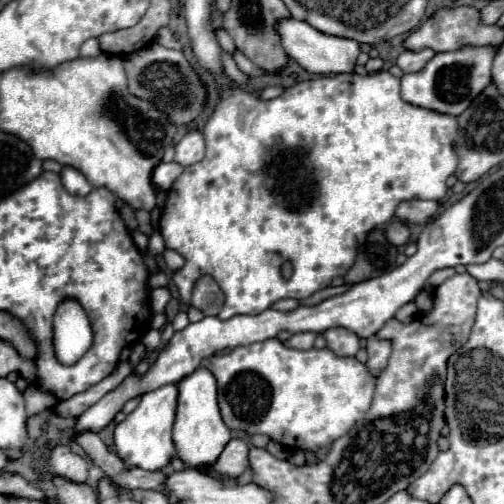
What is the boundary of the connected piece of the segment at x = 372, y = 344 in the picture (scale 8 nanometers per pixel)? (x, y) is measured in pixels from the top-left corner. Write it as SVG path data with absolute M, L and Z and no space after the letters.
M371 336L367 340L367 354L369 354L369 360L367 360L367 368L379 376L379 372L385 368L389 356L391 356L391 342L389 340L381 340L377 336Z

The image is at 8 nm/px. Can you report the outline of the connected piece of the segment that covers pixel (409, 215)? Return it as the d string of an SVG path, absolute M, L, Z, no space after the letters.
M419 198L405 200L397 206L395 218L399 218L401 222L407 222L407 224L423 226L433 218L437 208L439 208L439 204L433 202L433 200L419 200Z

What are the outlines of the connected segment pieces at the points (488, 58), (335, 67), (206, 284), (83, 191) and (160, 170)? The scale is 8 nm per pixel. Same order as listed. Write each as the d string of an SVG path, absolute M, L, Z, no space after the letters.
M463 46L453 52L435 54L419 72L401 78L401 98L413 106L427 108L439 114L459 116L489 84L491 66L497 56L497 46Z
M295 18L281 20L281 24L277 24L277 30L281 32L281 44L283 44L285 52L297 64L301 64L307 72L311 72L311 74L323 74L323 76L343 74L343 72L355 72L357 56L359 56L359 44L355 40L327 36L323 32L317 32L307 22L301 22L301 20L295 20Z
M201 276L195 282L191 306L201 310L205 316L217 316L223 306L223 300L225 300L225 296L211 276Z
M63 166L61 182L63 182L65 190L73 196L87 196L93 190L93 186L89 186L85 176L81 172L77 172L75 168L71 168L71 166Z
M161 162L155 170L153 170L153 184L159 186L161 190L169 190L173 186L173 182L181 176L183 166L177 162Z

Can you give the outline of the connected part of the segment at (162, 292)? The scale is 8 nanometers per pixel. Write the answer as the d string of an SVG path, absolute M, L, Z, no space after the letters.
M166 287L154 288L151 290L151 295L149 293L149 306L153 314L162 313L165 311L165 307L169 300L171 299L171 294Z

